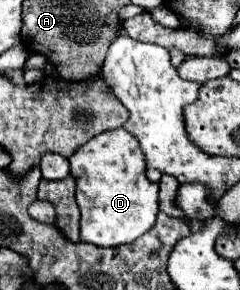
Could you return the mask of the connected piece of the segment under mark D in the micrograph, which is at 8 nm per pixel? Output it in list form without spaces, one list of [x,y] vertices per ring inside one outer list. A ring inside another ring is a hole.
[[[110,129],[78,147],[70,161],[70,175],[76,179],[76,203],[80,207],[80,237],[86,243],[114,247],[132,243],[156,221],[158,183],[146,177],[146,159],[128,131]]]

